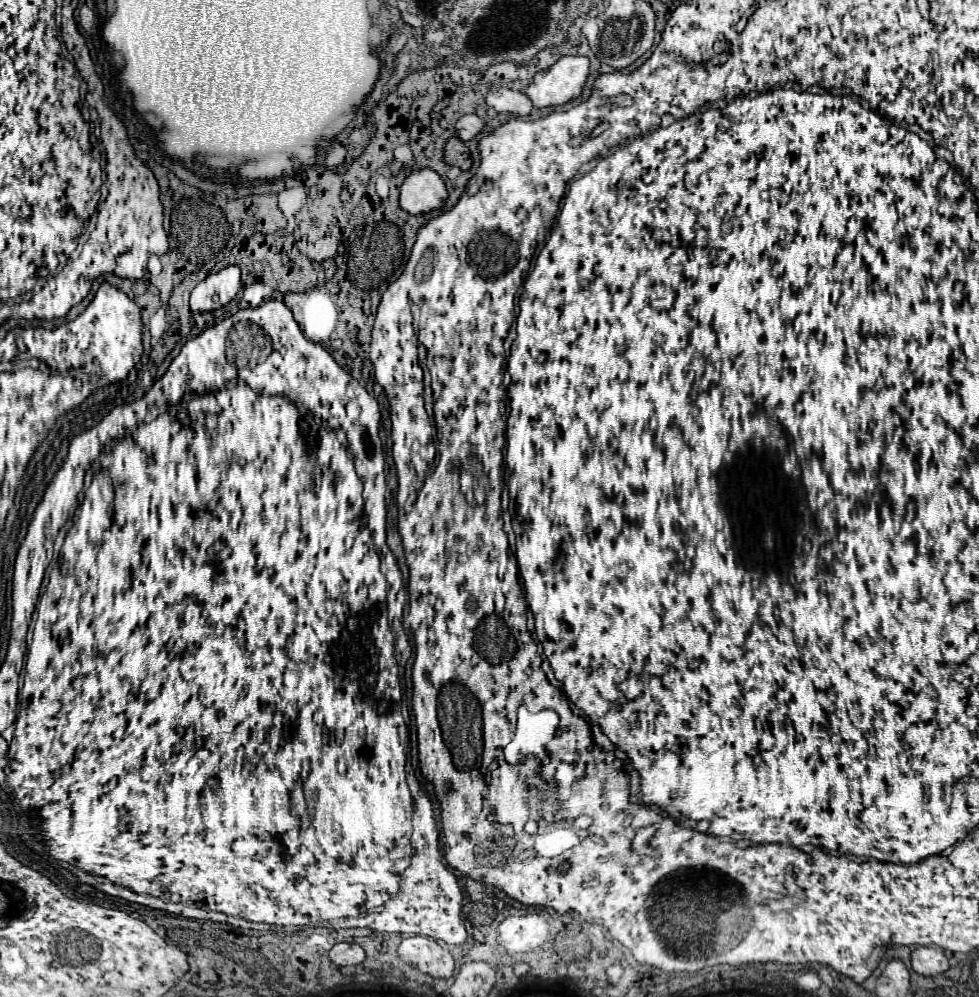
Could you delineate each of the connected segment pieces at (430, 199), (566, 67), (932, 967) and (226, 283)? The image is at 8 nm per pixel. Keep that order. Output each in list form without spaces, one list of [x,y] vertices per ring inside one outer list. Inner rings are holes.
[[[432,169],[412,171],[400,187],[400,207],[410,215],[430,213],[448,197],[444,181]]]
[[[566,55],[544,71],[534,75],[534,81],[522,89],[534,107],[556,107],[582,93],[582,85],[588,77],[588,57]]]
[[[916,947],[912,951],[912,969],[920,975],[940,975],[950,969],[950,961],[942,949]]]
[[[228,265],[218,273],[210,273],[190,293],[190,309],[194,313],[214,311],[230,303],[240,289],[240,267]]]

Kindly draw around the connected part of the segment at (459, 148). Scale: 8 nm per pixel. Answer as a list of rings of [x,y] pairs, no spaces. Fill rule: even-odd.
[[[452,137],[446,147],[444,147],[444,163],[446,165],[456,165],[462,171],[470,169],[470,155],[468,155],[468,147],[458,139]]]

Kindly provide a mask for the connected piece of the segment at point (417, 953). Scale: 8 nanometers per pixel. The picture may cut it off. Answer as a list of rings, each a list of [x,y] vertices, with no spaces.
[[[408,937],[400,943],[398,955],[404,963],[410,963],[418,967],[422,973],[436,977],[436,979],[448,979],[454,973],[454,957],[448,949],[440,947],[430,937]]]

